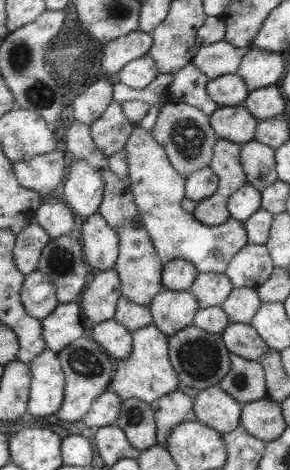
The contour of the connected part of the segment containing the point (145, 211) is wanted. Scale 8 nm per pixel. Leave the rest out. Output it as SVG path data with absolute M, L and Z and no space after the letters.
M136 127L124 150L129 165L129 189L136 194L139 216L164 263L183 259L193 262L200 273L226 273L232 259L249 244L244 221L231 215L223 225L207 225L189 213L183 206L183 200L187 197L188 177L173 168L164 146L149 130Z

